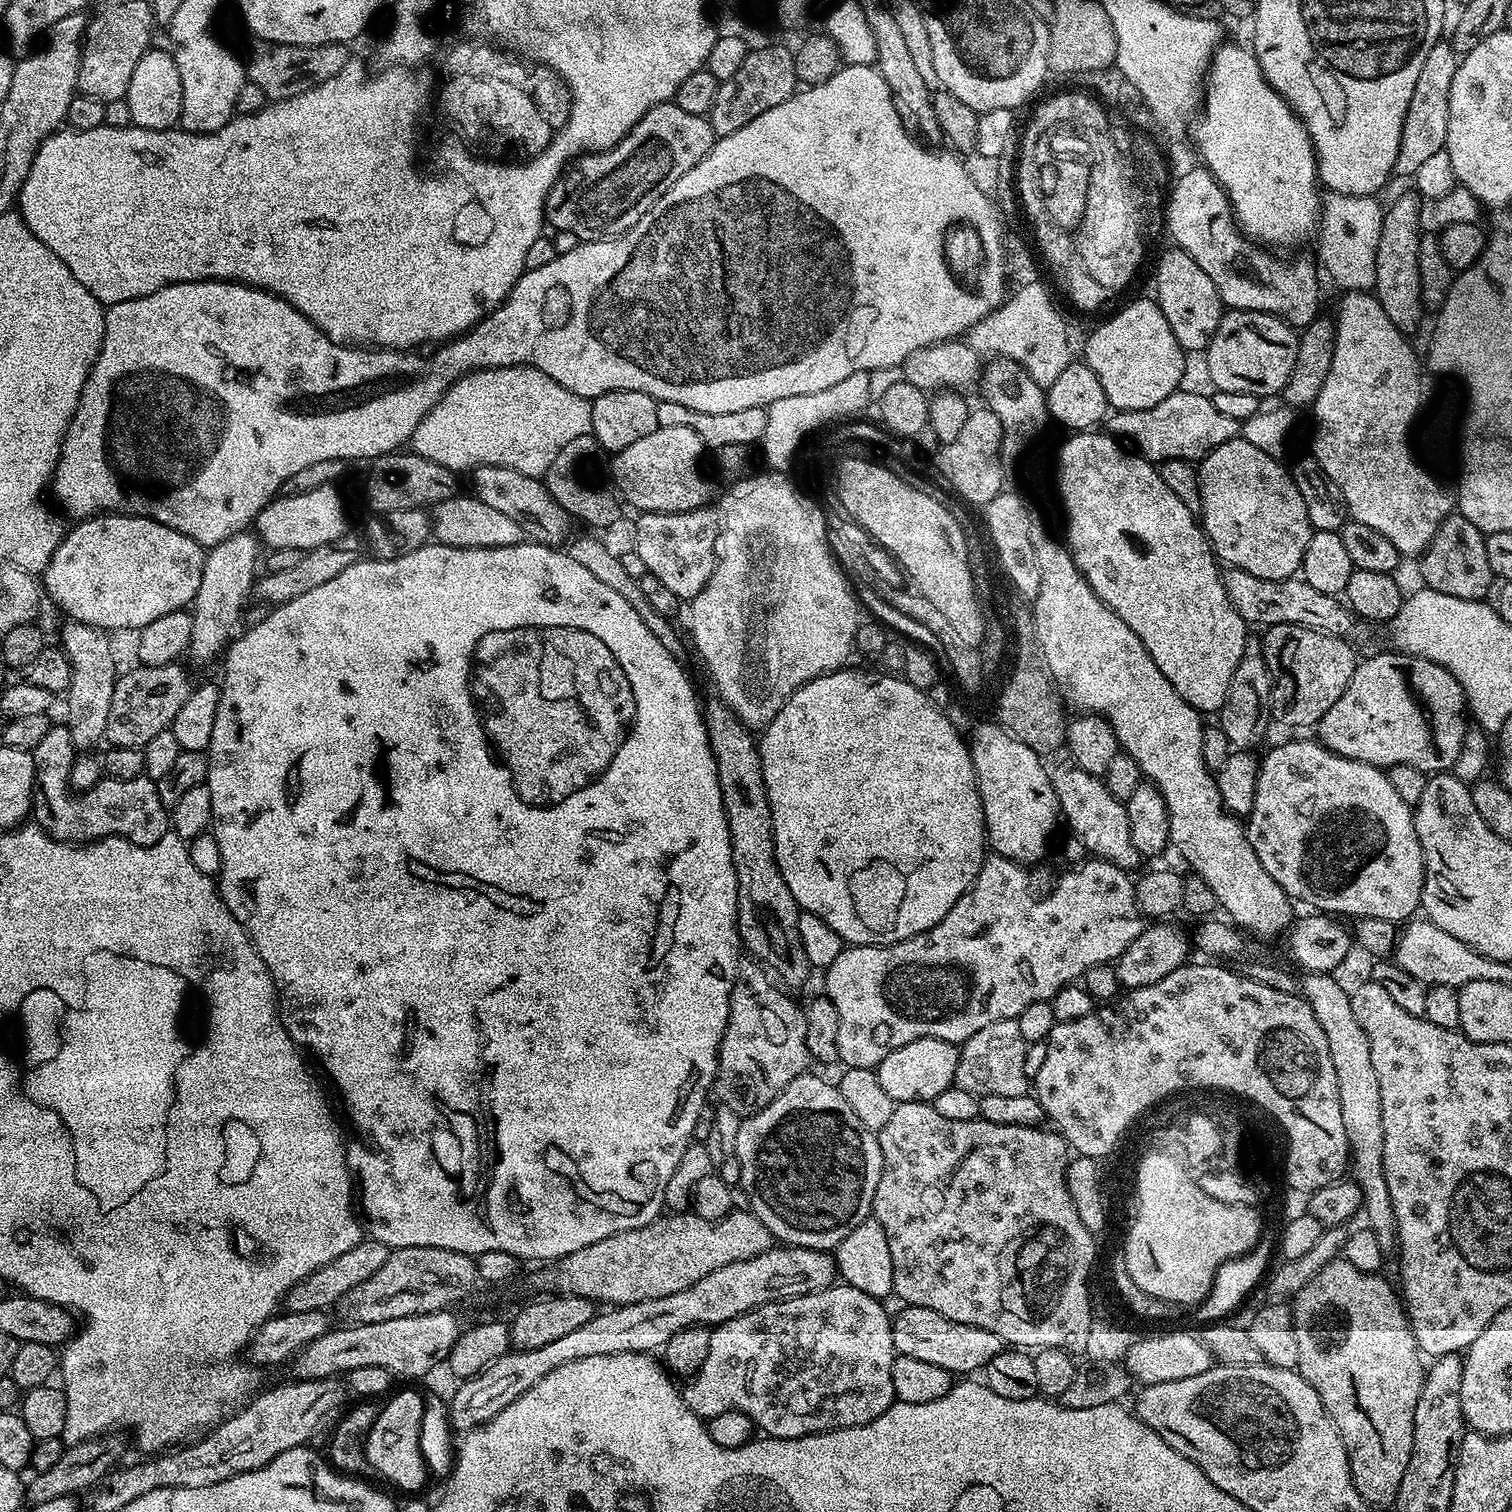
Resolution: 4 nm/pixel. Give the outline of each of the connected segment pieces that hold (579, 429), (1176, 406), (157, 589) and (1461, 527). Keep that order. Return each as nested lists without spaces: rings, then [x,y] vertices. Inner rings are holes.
[[[519,364],[509,368],[480,368],[476,372],[467,372],[466,375],[458,377],[442,394],[439,402],[428,411],[426,418],[422,418],[422,422],[418,422],[410,441],[410,448],[417,456],[426,458],[430,462],[438,462],[438,466],[446,466],[457,474],[463,473],[463,468],[471,470],[485,464],[486,466],[506,466],[510,470],[518,470],[518,474],[543,478],[550,470],[550,462],[554,462],[554,458],[558,458],[558,450],[562,450],[562,446],[566,446],[566,442],[570,442],[573,438],[589,435],[591,430],[592,406],[585,396],[579,396],[562,386],[558,386],[558,382],[554,382],[545,372],[537,368],[530,368],[527,364]]]
[[[1177,390],[1171,392],[1158,406],[1150,406],[1150,410],[1130,410],[1129,412],[1113,411],[1107,417],[1107,431],[1119,438],[1131,451],[1141,456],[1143,460],[1150,460],[1159,466],[1168,460],[1190,460],[1199,462],[1207,458],[1218,446],[1222,446],[1227,440],[1237,439],[1241,421],[1227,417],[1215,409],[1211,395],[1203,396],[1200,392],[1184,392]]]
[[[119,514],[93,516],[79,521],[75,527],[73,532],[71,529],[65,535],[58,550],[54,550],[42,573],[42,588],[47,599],[49,596],[65,612],[68,620],[93,624],[101,630],[141,629],[154,622],[154,618],[187,609],[195,601],[202,582],[206,552],[186,534],[150,518]]]
[[[1453,514],[1446,517],[1442,522],[1442,526],[1438,526],[1438,530],[1434,534],[1434,538],[1428,543],[1428,548],[1419,557],[1420,576],[1423,587],[1430,590],[1438,590],[1438,594],[1450,594],[1454,598],[1462,598],[1463,600],[1484,600],[1487,592],[1494,585],[1494,577],[1490,570],[1490,562],[1486,559],[1486,546],[1484,545],[1485,533],[1478,530],[1478,526],[1474,526],[1474,522],[1470,522],[1465,516]]]

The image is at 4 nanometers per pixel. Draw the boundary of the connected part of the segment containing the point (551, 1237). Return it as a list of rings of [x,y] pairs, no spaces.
[[[429,542],[429,543],[427,543],[427,544],[425,544],[425,545],[424,545],[424,547],[423,547],[423,548],[419,548],[419,549],[418,549],[418,550],[414,550],[414,554],[406,554],[406,555],[405,555],[405,556],[403,556],[403,557],[402,557],[402,558],[394,558],[394,559],[393,559],[393,560],[378,560],[378,559],[375,559],[375,558],[361,558],[361,559],[359,559],[359,560],[357,560],[357,561],[356,561],[356,563],[355,563],[355,564],[351,564],[351,565],[350,565],[350,566],[346,566],[346,570],[342,570],[342,574],[338,574],[338,578],[330,578],[330,582],[326,582],[326,583],[324,583],[324,584],[323,584],[323,585],[322,585],[322,586],[317,586],[317,587],[316,587],[316,589],[314,589],[314,590],[310,590],[310,591],[309,591],[309,592],[307,592],[307,594],[302,594],[302,595],[301,595],[301,596],[299,596],[299,597],[298,597],[298,598],[294,598],[294,599],[293,599],[293,600],[291,600],[291,601],[290,601],[290,602],[286,602],[286,603],[285,603],[285,604],[278,604],[278,605],[275,605],[275,607],[273,607],[273,608],[272,608],[272,609],[271,609],[271,611],[269,611],[269,612],[268,612],[268,613],[267,613],[267,614],[266,614],[266,615],[265,615],[265,616],[263,616],[263,618],[262,618],[262,619],[261,619],[261,620],[257,620],[257,621],[255,621],[255,623],[253,623],[253,624],[252,624],[252,625],[251,625],[251,626],[252,626],[252,627],[253,627],[253,628],[252,628],[252,629],[250,629],[250,630],[249,630],[249,632],[244,632],[244,631],[241,631],[241,632],[240,632],[240,633],[239,633],[239,635],[237,635],[237,636],[236,636],[236,637],[235,637],[235,639],[233,639],[233,641],[232,641],[232,643],[231,643],[231,644],[230,644],[230,645],[229,645],[229,646],[228,646],[228,648],[227,648],[227,650],[226,650],[226,655],[225,655],[225,656],[224,656],[224,657],[223,657],[223,660],[224,660],[224,659],[225,659],[225,660],[224,660],[224,680],[223,680],[223,679],[222,679],[222,683],[221,683],[221,684],[220,684],[220,701],[219,701],[219,702],[218,702],[218,714],[217,714],[217,715],[216,715],[216,717],[215,717],[215,718],[214,718],[214,734],[210,734],[210,746],[209,746],[209,747],[208,747],[208,750],[207,750],[207,753],[206,753],[206,755],[207,755],[207,758],[208,758],[208,779],[207,779],[207,781],[206,781],[206,785],[207,785],[207,786],[208,786],[208,788],[209,788],[209,790],[210,790],[210,799],[211,799],[211,805],[212,805],[212,806],[213,806],[213,818],[212,818],[212,824],[211,824],[211,829],[210,829],[210,831],[211,831],[211,834],[212,834],[212,836],[213,836],[213,838],[215,838],[215,840],[216,840],[216,841],[217,841],[217,842],[218,842],[218,851],[219,851],[219,852],[220,852],[220,853],[222,853],[222,866],[221,866],[221,867],[220,867],[220,871],[219,871],[219,873],[218,873],[218,887],[219,887],[219,890],[220,890],[220,897],[222,897],[222,898],[223,898],[223,899],[224,899],[224,901],[225,901],[225,902],[226,902],[226,906],[227,906],[227,907],[228,907],[228,909],[229,909],[229,910],[230,910],[230,914],[234,914],[234,918],[238,918],[238,922],[239,922],[239,923],[240,923],[240,924],[241,924],[241,926],[243,926],[243,928],[244,928],[244,929],[245,929],[245,930],[246,930],[246,934],[247,934],[247,935],[248,935],[248,937],[250,937],[250,939],[252,939],[252,942],[253,942],[253,944],[255,944],[255,945],[256,945],[256,949],[257,949],[257,950],[258,950],[258,954],[259,954],[259,955],[260,955],[260,957],[261,957],[261,958],[262,958],[262,962],[266,962],[266,970],[270,970],[270,974],[271,974],[271,975],[272,975],[272,981],[273,981],[273,982],[274,982],[274,986],[275,986],[275,987],[276,987],[276,1002],[277,1002],[277,1005],[278,1005],[278,1007],[279,1007],[279,1010],[280,1010],[280,1020],[281,1020],[281,1021],[282,1021],[282,1022],[283,1022],[283,1024],[284,1024],[284,1028],[285,1028],[285,1030],[286,1030],[286,1031],[287,1031],[287,1032],[288,1032],[288,1033],[289,1033],[289,1034],[290,1034],[290,1038],[291,1038],[291,1039],[292,1039],[292,1040],[293,1040],[293,1042],[295,1042],[295,1043],[296,1043],[296,1045],[298,1045],[298,1046],[299,1046],[299,1047],[300,1047],[300,1048],[301,1048],[301,1049],[303,1049],[303,1051],[304,1051],[304,1052],[305,1052],[305,1053],[307,1053],[307,1055],[308,1055],[308,1056],[309,1056],[309,1057],[311,1057],[311,1056],[310,1056],[310,1055],[312,1055],[312,1056],[313,1056],[313,1058],[314,1058],[314,1059],[316,1059],[316,1060],[317,1060],[317,1062],[318,1062],[318,1063],[320,1063],[320,1064],[321,1064],[321,1066],[322,1066],[322,1067],[324,1067],[324,1072],[325,1072],[325,1074],[326,1074],[326,1075],[328,1075],[328,1076],[329,1076],[329,1078],[330,1078],[330,1079],[332,1079],[332,1084],[333,1084],[333,1086],[334,1086],[334,1087],[336,1087],[336,1092],[337,1092],[337,1094],[338,1094],[338,1095],[340,1095],[340,1100],[341,1100],[341,1102],[342,1102],[342,1103],[344,1103],[344,1112],[345,1112],[345,1114],[346,1114],[346,1115],[348,1115],[348,1124],[349,1124],[349,1128],[346,1128],[346,1132],[347,1132],[347,1135],[348,1135],[348,1132],[349,1132],[349,1134],[350,1134],[350,1135],[352,1135],[352,1137],[350,1137],[350,1138],[349,1138],[349,1140],[348,1140],[348,1137],[347,1137],[347,1140],[346,1140],[346,1155],[347,1155],[347,1158],[348,1158],[348,1170],[349,1170],[349,1173],[351,1173],[351,1175],[352,1175],[352,1176],[353,1176],[353,1177],[355,1177],[355,1179],[356,1179],[356,1176],[357,1176],[357,1178],[358,1178],[358,1179],[360,1179],[360,1188],[359,1188],[359,1184],[358,1184],[358,1196],[359,1196],[359,1192],[360,1192],[360,1196],[361,1196],[361,1198],[362,1198],[362,1199],[364,1199],[364,1212],[365,1212],[365,1214],[366,1214],[366,1215],[368,1215],[368,1224],[367,1224],[367,1220],[366,1220],[366,1228],[367,1228],[367,1231],[368,1231],[368,1232],[369,1232],[369,1233],[370,1233],[370,1236],[371,1236],[371,1239],[374,1239],[374,1240],[377,1240],[377,1241],[378,1241],[378,1242],[382,1242],[382,1243],[383,1243],[383,1244],[387,1244],[387,1245],[388,1245],[388,1247],[389,1247],[389,1249],[392,1249],[392,1250],[395,1250],[395,1249],[398,1249],[398,1248],[409,1248],[409,1247],[410,1247],[410,1246],[434,1246],[434,1247],[435,1247],[435,1248],[445,1248],[445,1249],[446,1249],[446,1250],[454,1250],[454,1251],[455,1251],[455,1252],[464,1252],[464,1253],[465,1253],[465,1254],[467,1254],[467,1256],[471,1256],[471,1257],[473,1257],[473,1258],[474,1258],[474,1257],[476,1257],[476,1256],[477,1256],[477,1255],[478,1255],[478,1254],[482,1254],[482,1253],[483,1253],[483,1252],[485,1252],[485,1251],[486,1251],[486,1250],[506,1250],[506,1254],[514,1254],[514,1255],[515,1255],[515,1256],[518,1256],[518,1257],[520,1257],[520,1259],[521,1259],[521,1261],[524,1261],[524,1262],[528,1262],[528,1260],[540,1260],[540,1261],[536,1261],[536,1262],[551,1262],[551,1261],[553,1261],[553,1260],[557,1260],[557,1259],[558,1259],[558,1258],[562,1258],[562,1257],[563,1257],[563,1256],[565,1256],[565,1255],[566,1255],[566,1254],[574,1254],[574,1250],[582,1250],[582,1249],[583,1249],[583,1248],[585,1248],[585,1247],[586,1247],[586,1246],[590,1246],[590,1245],[591,1245],[591,1244],[593,1244],[593,1243],[594,1243],[594,1242],[602,1242],[602,1238],[610,1238],[610,1234],[618,1234],[618,1233],[619,1233],[619,1232],[621,1232],[621,1231],[622,1231],[622,1230],[630,1230],[630,1229],[631,1229],[631,1228],[641,1228],[641,1227],[642,1227],[642,1226],[646,1226],[646,1225],[647,1225],[647,1224],[649,1224],[649,1223],[650,1223],[650,1221],[652,1221],[652,1220],[654,1220],[654,1219],[657,1219],[657,1217],[659,1217],[659,1216],[660,1216],[660,1215],[661,1215],[661,1213],[663,1213],[663,1212],[664,1212],[664,1211],[665,1211],[665,1206],[664,1206],[664,1195],[665,1195],[665,1194],[666,1194],[666,1182],[670,1182],[670,1174],[674,1174],[674,1166],[678,1166],[678,1162],[682,1162],[682,1154],[683,1154],[683,1153],[684,1153],[684,1152],[685,1152],[685,1151],[686,1151],[686,1150],[687,1150],[687,1148],[688,1148],[688,1146],[689,1146],[689,1143],[690,1143],[690,1141],[691,1141],[691,1140],[692,1140],[692,1139],[693,1139],[693,1135],[692,1135],[692,1131],[693,1131],[693,1130],[694,1130],[694,1122],[698,1122],[698,1118],[699,1118],[699,1117],[700,1117],[700,1112],[701,1112],[701,1111],[702,1111],[702,1109],[704,1109],[704,1107],[706,1107],[706,1101],[707,1101],[707,1100],[704,1100],[704,1099],[706,1099],[706,1098],[707,1098],[707,1096],[710,1096],[710,1089],[711,1089],[711,1088],[712,1088],[712,1087],[713,1087],[713,1084],[714,1084],[714,1081],[715,1081],[715,1079],[716,1079],[716,1063],[717,1063],[717,1062],[718,1062],[718,1058],[719,1058],[719,1057],[720,1057],[720,1043],[721,1043],[721,1042],[722,1042],[722,1038],[723,1038],[723,1037],[724,1037],[724,1031],[725,1031],[725,1030],[726,1030],[726,1022],[727,1022],[727,1021],[728,1021],[728,1011],[729,1011],[729,1010],[730,1010],[730,994],[731,994],[731,993],[732,993],[732,983],[733,983],[733,982],[734,982],[734,978],[735,978],[735,977],[736,977],[736,968],[737,968],[737,967],[738,967],[738,966],[739,966],[739,964],[740,964],[740,961],[741,961],[741,959],[742,959],[742,945],[741,945],[741,942],[740,942],[740,929],[739,929],[739,928],[737,928],[737,927],[736,927],[736,907],[737,907],[737,906],[738,906],[738,882],[737,882],[737,881],[736,881],[736,867],[735,867],[735,866],[734,866],[734,862],[733,862],[733,861],[732,861],[732,835],[731,835],[731,834],[730,834],[730,830],[729,830],[729,829],[728,829],[728,815],[727,815],[727,814],[726,814],[726,810],[725,810],[725,809],[724,809],[724,799],[723,799],[723,798],[722,798],[722,790],[721,790],[721,789],[720,789],[720,779],[719,779],[719,778],[718,778],[718,770],[717,770],[717,769],[716,769],[716,759],[715,759],[715,758],[714,758],[714,754],[713,754],[713,753],[712,753],[712,747],[711,747],[711,746],[710,746],[710,742],[709,742],[709,741],[708,741],[708,731],[707,731],[707,730],[706,730],[706,726],[705,726],[705,725],[704,725],[704,714],[703,714],[703,711],[702,711],[702,704],[701,704],[701,701],[699,701],[699,702],[698,702],[698,701],[696,701],[696,692],[695,692],[695,690],[694,690],[694,689],[692,689],[692,684],[691,684],[691,682],[690,682],[690,681],[688,681],[688,676],[687,676],[687,674],[686,674],[686,673],[684,673],[684,668],[683,668],[683,666],[682,666],[682,665],[680,665],[680,664],[679,664],[679,662],[678,662],[678,661],[676,661],[676,660],[679,660],[679,659],[677,659],[677,657],[676,657],[676,656],[675,656],[675,655],[673,655],[673,653],[671,653],[671,652],[668,652],[668,651],[667,651],[667,650],[666,650],[666,646],[662,646],[662,642],[658,642],[658,638],[654,638],[654,634],[650,634],[650,626],[646,626],[646,622],[642,622],[642,618],[638,618],[638,610],[634,610],[634,606],[630,606],[630,602],[626,602],[626,598],[622,598],[622,594],[618,594],[618,593],[617,593],[617,591],[615,591],[615,590],[610,590],[610,588],[609,588],[609,587],[608,587],[608,586],[606,586],[606,585],[605,585],[605,583],[603,583],[603,582],[600,582],[600,581],[598,581],[598,580],[597,580],[597,578],[594,578],[594,576],[593,576],[593,575],[592,575],[592,574],[590,574],[590,572],[589,572],[589,570],[586,570],[586,569],[585,569],[585,567],[583,567],[583,566],[580,566],[580,565],[579,565],[579,564],[578,564],[578,562],[574,562],[574,560],[573,560],[573,558],[572,558],[572,557],[570,557],[570,556],[568,556],[568,554],[567,554],[567,551],[564,551],[564,550],[557,550],[557,549],[556,549],[556,548],[555,548],[555,547],[552,547],[552,546],[549,546],[549,545],[547,545],[547,544],[537,544],[537,543],[535,543],[535,542],[521,542],[521,543],[519,543],[519,544],[515,544],[515,545],[514,545],[514,546],[502,546],[502,547],[501,547],[501,548],[451,548],[451,547],[450,547],[450,546],[446,546],[446,545],[445,545],[445,544],[441,544],[441,543],[439,543],[439,542]]]

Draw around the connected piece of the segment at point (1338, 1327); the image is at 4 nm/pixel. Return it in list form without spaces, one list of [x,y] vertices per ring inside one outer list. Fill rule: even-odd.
[[[1337,1258],[1326,1266],[1322,1266],[1322,1270],[1318,1270],[1318,1274],[1314,1274],[1314,1278],[1310,1278],[1302,1286],[1302,1290],[1298,1290],[1290,1301],[1292,1323],[1296,1325],[1296,1337],[1298,1338],[1298,1362],[1295,1371],[1299,1372],[1300,1377],[1306,1382],[1310,1382],[1310,1386],[1314,1386],[1322,1406],[1332,1419],[1332,1425],[1335,1426],[1337,1434],[1342,1438],[1344,1449],[1348,1455],[1348,1465],[1352,1471],[1354,1486],[1360,1497],[1363,1498],[1365,1505],[1368,1506],[1371,1504],[1391,1505],[1398,1494],[1398,1486],[1402,1486],[1402,1474],[1406,1474],[1406,1466],[1410,1462],[1410,1450],[1414,1446],[1414,1410],[1418,1406],[1418,1398],[1422,1394],[1426,1371],[1420,1347],[1412,1333],[1412,1325],[1408,1322],[1405,1305],[1394,1284],[1394,1289],[1392,1289],[1391,1282],[1383,1280],[1382,1277],[1383,1275],[1374,1272],[1358,1270],[1356,1266],[1350,1266],[1350,1262],[1346,1262],[1343,1258]]]

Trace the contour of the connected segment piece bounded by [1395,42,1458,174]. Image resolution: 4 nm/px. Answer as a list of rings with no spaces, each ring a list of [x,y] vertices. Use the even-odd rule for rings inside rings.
[[[1438,42],[1430,54],[1426,54],[1426,62],[1422,62],[1422,71],[1418,73],[1418,82],[1414,94],[1410,94],[1410,106],[1406,106],[1406,118],[1402,122],[1395,166],[1397,173],[1414,174],[1429,157],[1444,150],[1446,122],[1450,120],[1450,82],[1454,82],[1457,63],[1458,53],[1448,42]]]

